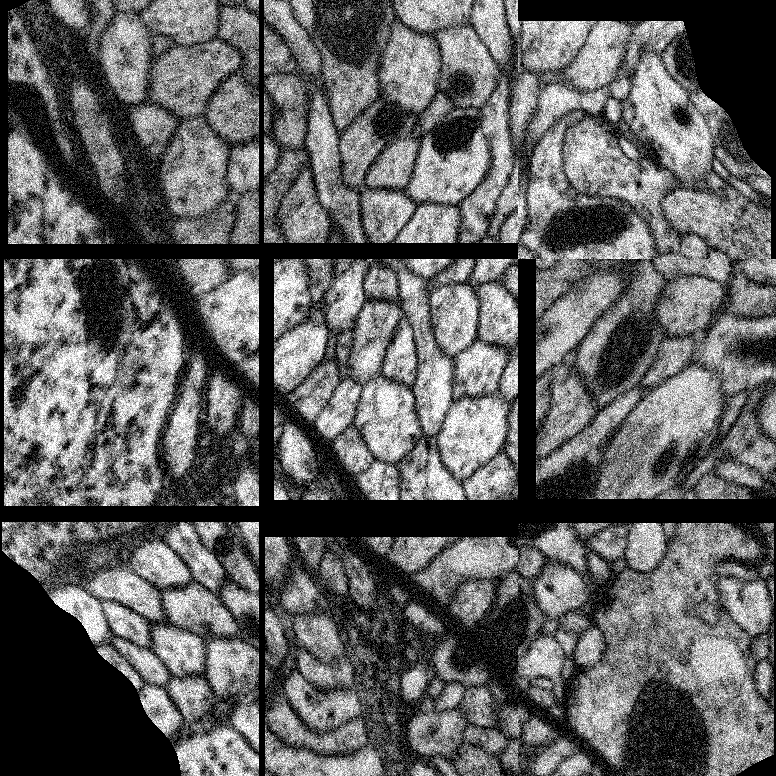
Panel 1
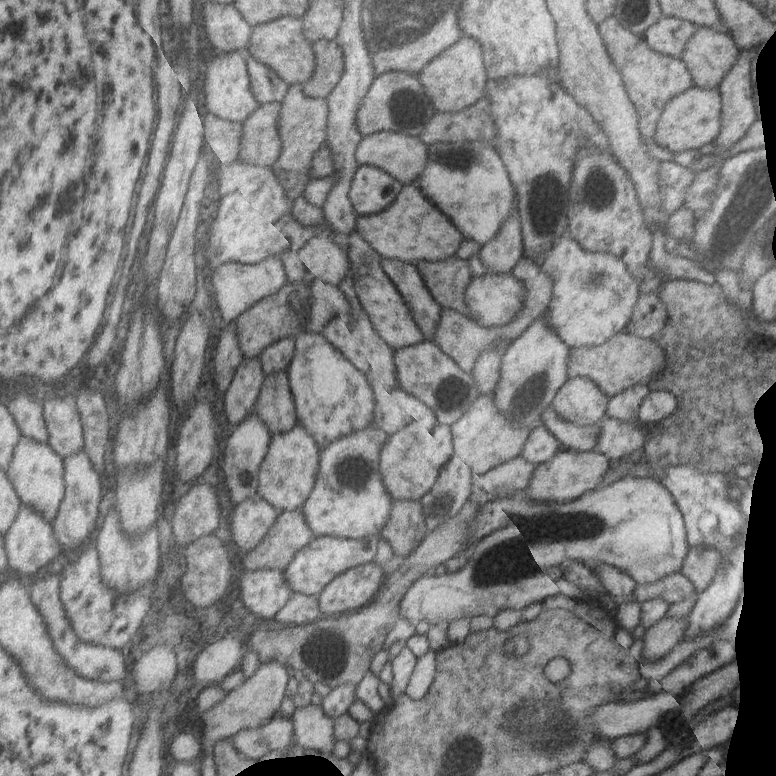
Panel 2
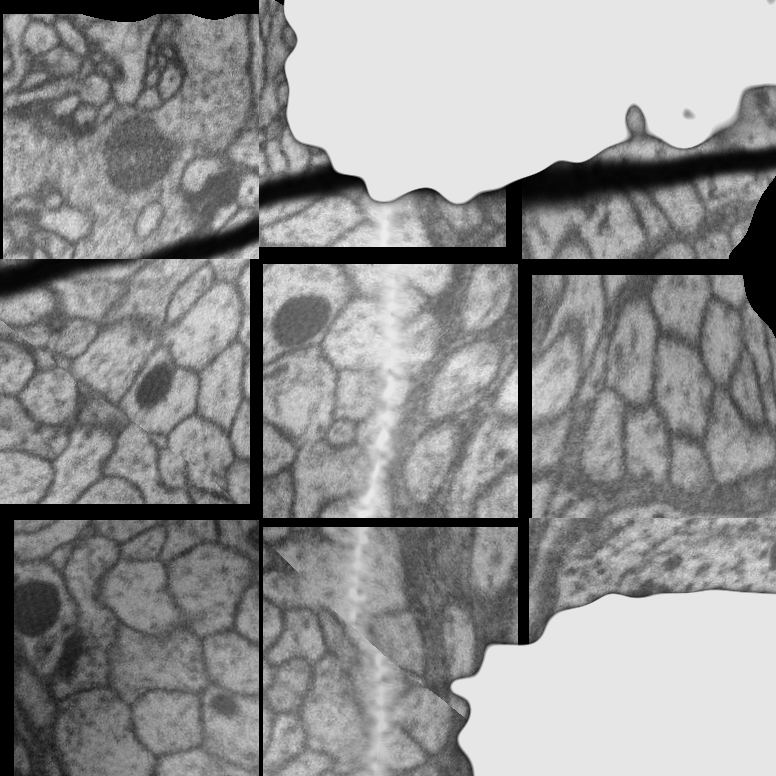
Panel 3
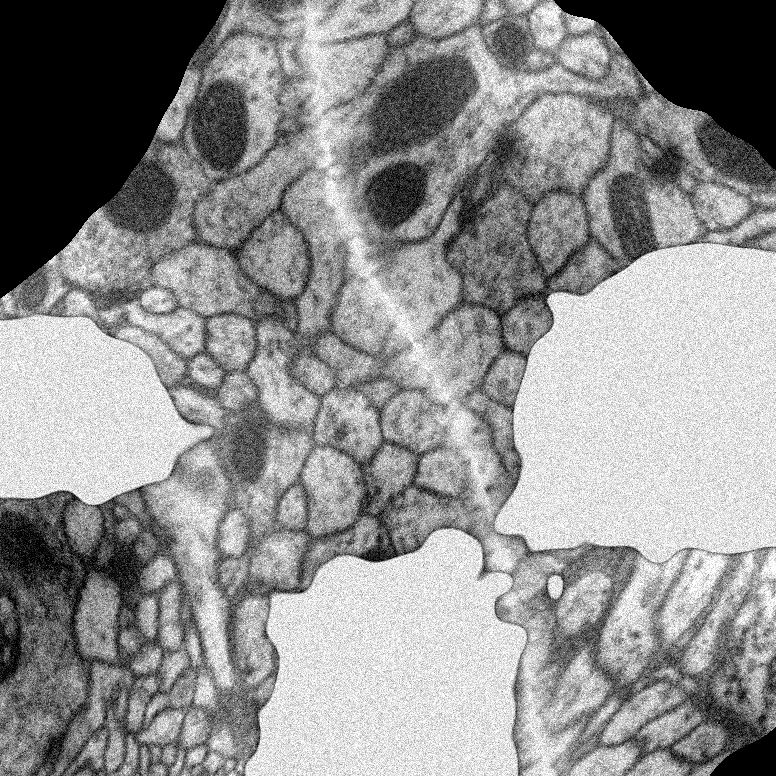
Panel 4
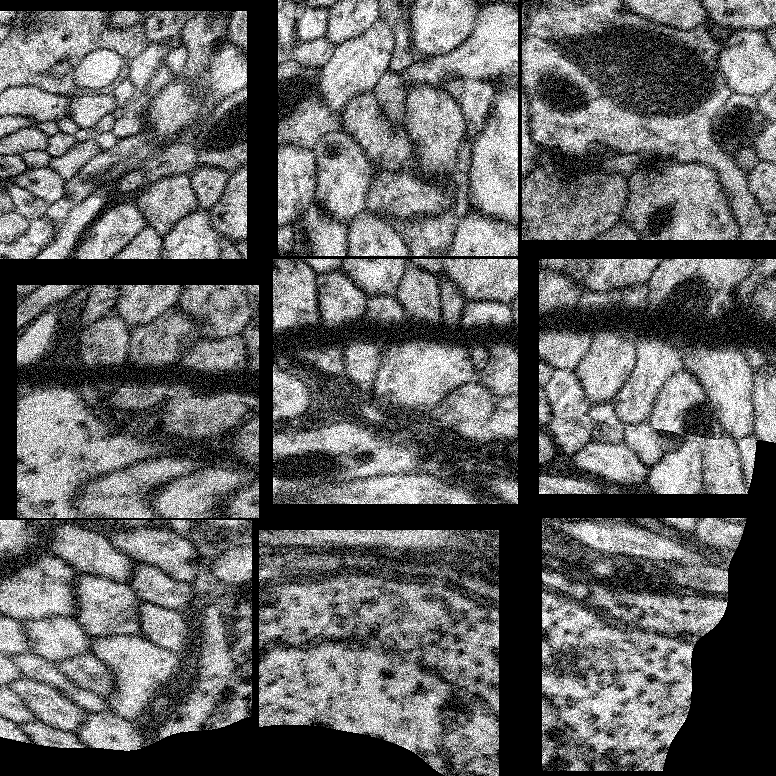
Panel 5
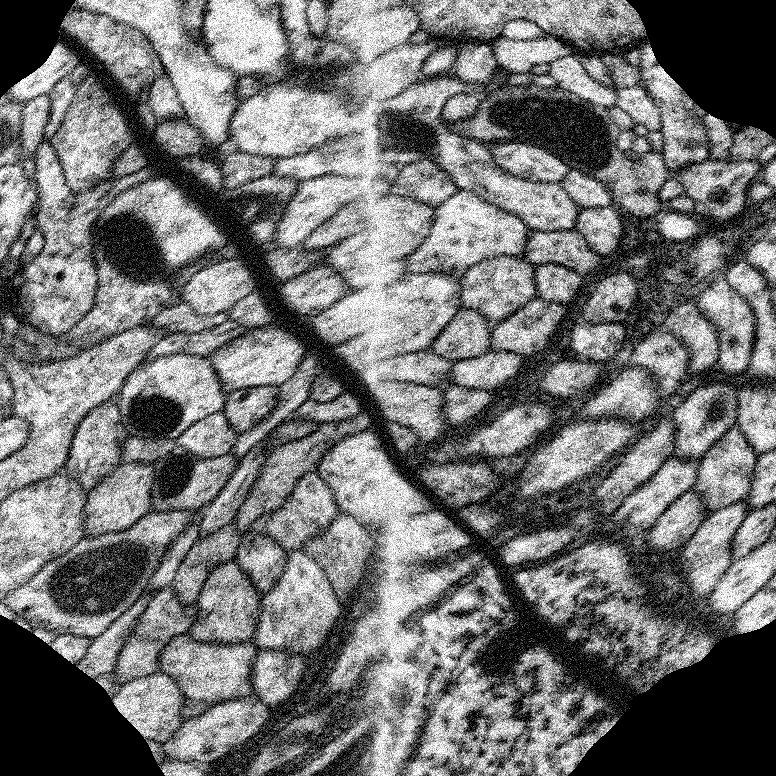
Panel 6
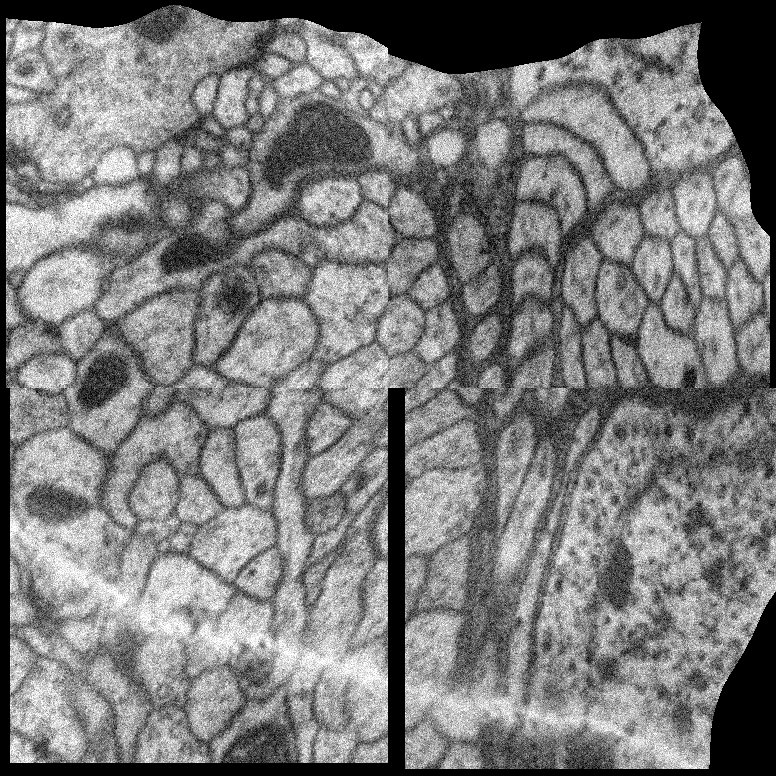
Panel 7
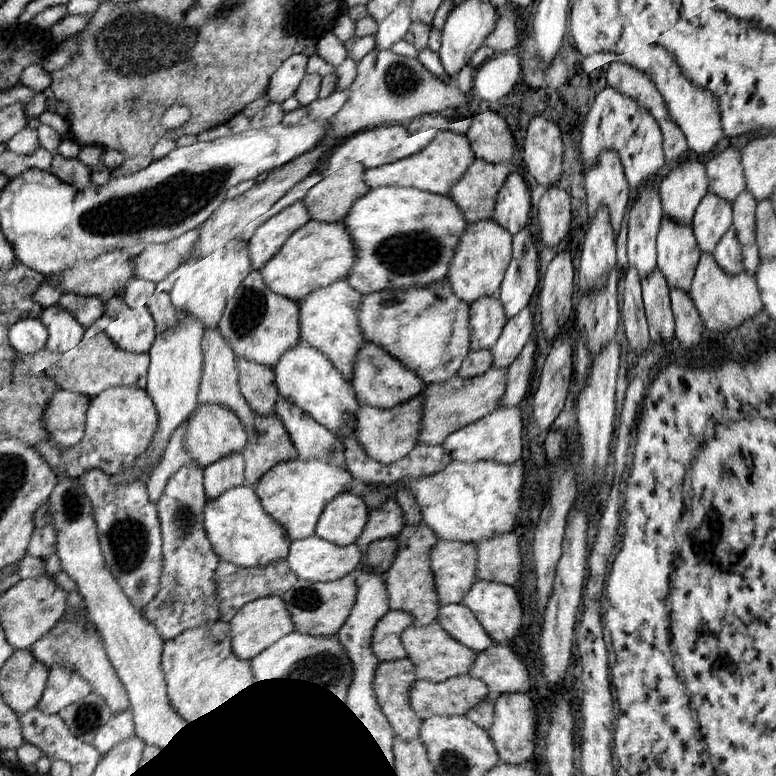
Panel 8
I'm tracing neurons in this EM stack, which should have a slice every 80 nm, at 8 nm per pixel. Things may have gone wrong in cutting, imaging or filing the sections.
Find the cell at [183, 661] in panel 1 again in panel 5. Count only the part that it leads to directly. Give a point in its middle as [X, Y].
[52, 639]

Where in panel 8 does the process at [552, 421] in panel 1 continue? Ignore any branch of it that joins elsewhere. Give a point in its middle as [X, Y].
[208, 281]

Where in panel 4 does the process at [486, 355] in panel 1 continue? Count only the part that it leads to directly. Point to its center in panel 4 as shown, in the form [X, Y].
[350, 420]

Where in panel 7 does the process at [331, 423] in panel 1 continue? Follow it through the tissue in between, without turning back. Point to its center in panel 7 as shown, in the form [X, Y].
[421, 392]

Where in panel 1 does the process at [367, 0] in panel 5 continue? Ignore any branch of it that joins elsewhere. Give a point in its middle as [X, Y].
[685, 306]

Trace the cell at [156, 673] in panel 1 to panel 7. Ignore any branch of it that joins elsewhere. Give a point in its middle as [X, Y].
[683, 248]

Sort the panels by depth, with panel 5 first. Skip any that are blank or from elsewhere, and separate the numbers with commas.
5, 4, 3, 8, 2, 7, 6, 1

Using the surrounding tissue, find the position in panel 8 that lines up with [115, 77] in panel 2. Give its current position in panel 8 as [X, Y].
[648, 644]

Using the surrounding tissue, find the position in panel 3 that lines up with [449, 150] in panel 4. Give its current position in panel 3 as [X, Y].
[35, 658]

